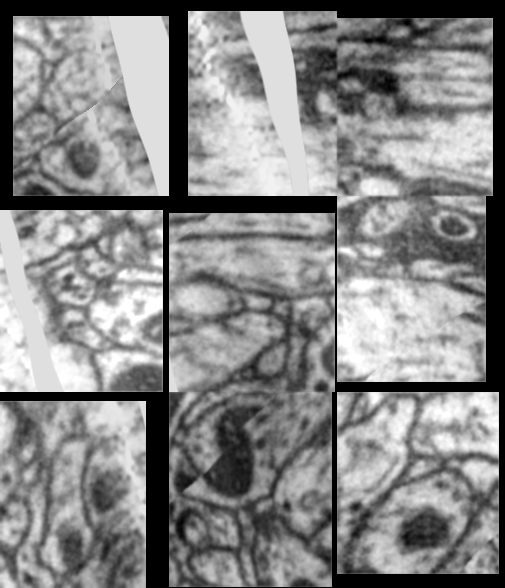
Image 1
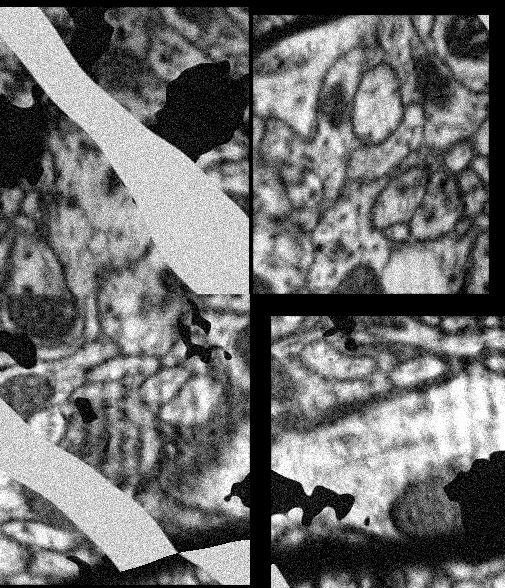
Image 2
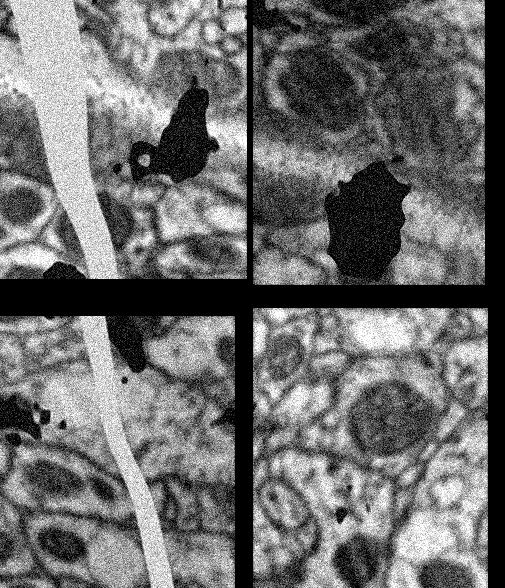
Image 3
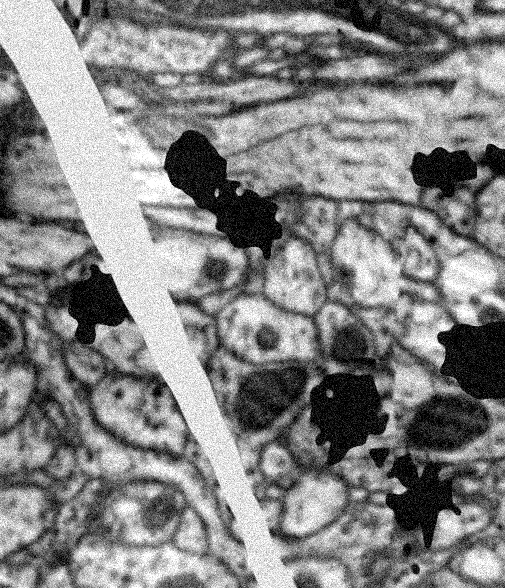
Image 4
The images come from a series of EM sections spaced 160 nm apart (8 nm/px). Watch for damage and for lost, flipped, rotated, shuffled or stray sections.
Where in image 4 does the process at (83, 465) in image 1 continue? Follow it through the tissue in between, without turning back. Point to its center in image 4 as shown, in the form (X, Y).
(190, 537)

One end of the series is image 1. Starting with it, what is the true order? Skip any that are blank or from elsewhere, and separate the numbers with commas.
1, 4, 2, 3

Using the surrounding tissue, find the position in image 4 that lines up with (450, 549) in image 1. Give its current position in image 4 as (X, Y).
(416, 358)

